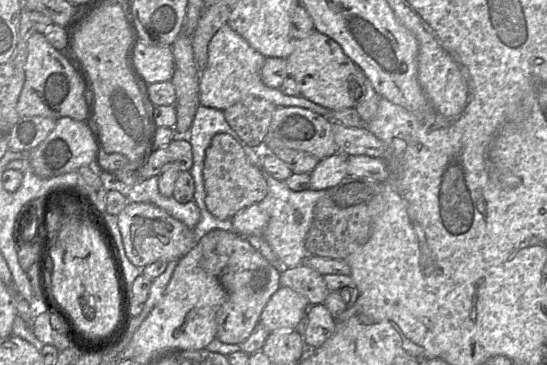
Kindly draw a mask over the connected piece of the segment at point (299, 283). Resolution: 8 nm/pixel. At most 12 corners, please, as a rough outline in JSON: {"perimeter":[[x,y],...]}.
{"perimeter":[[303,263],[282,268],[280,284],[310,305],[329,292],[324,276]]}

